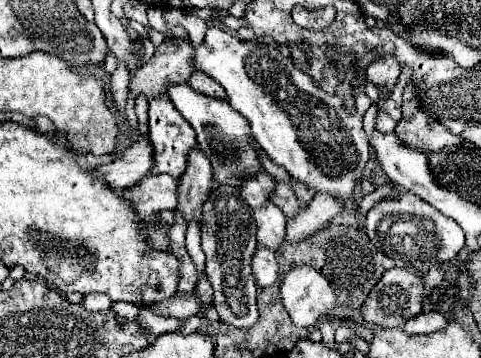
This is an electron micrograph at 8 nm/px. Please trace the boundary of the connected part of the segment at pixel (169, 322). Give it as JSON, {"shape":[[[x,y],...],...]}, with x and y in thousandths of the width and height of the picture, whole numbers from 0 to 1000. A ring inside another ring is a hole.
{"shape":[[[295,863],[287,880],[287,902],[295,902],[320,941],[328,941],[337,930],[353,930],[353,925],[374,925],[383,913],[383,891],[362,891],[362,885],[328,885],[324,891],[324,885],[328,880],[320,880],[312,863],[304,863],[304,874]],[[304,885],[312,885],[312,891],[304,891]]]}

